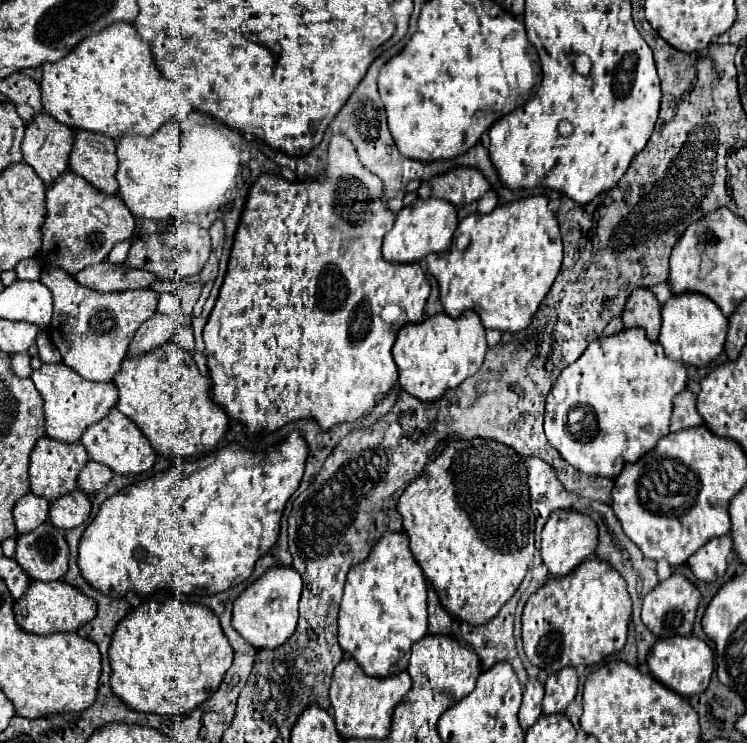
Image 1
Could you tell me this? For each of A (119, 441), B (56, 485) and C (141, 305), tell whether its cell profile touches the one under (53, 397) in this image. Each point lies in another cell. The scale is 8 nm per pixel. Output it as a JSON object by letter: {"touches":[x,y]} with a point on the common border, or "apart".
{"A":{"touches":[96,421]},"B":{"touches":[61,440]},"C":{"touches":[82,376]}}

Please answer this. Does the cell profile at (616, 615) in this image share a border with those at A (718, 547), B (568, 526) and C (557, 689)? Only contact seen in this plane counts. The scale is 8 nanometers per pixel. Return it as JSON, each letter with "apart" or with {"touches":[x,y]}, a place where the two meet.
{"A":"apart","B":{"touches":[574,569]},"C":{"touches":[563,668]}}

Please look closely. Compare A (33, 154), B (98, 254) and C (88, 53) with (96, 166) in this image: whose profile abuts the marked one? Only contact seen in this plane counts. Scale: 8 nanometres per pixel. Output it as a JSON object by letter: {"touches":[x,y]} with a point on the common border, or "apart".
{"A":{"touches":[70,151]},"B":{"touches":[91,184]},"C":{"touches":[96,132]}}

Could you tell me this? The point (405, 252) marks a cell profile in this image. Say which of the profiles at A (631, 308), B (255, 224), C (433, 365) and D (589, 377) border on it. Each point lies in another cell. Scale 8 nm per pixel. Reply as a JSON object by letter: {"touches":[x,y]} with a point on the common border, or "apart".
{"A":"apart","B":{"touches":[392,261]},"C":"apart","D":"apart"}

